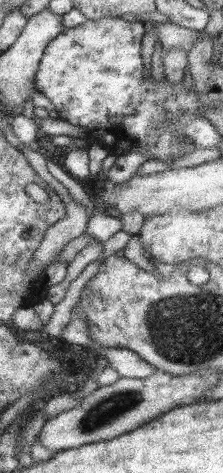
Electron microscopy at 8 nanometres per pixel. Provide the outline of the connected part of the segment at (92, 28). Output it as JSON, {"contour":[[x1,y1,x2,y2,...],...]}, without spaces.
{"contour":[[106,17,102,20,88,20,77,28,69,28,48,46,42,61,39,77,36,78,36,89,52,101,62,115,62,119,74,125,86,127,88,134,94,135,98,143,103,144,110,153,130,153,130,151,146,151,150,160,158,159,164,163,172,163,178,157,190,153,195,148,188,141,186,134,164,131,164,123,174,123,182,115,203,117,198,104,196,89,187,91,182,82,172,84,170,80,156,83,154,79,144,75,144,61,140,55,143,22,130,22,122,18]]}

